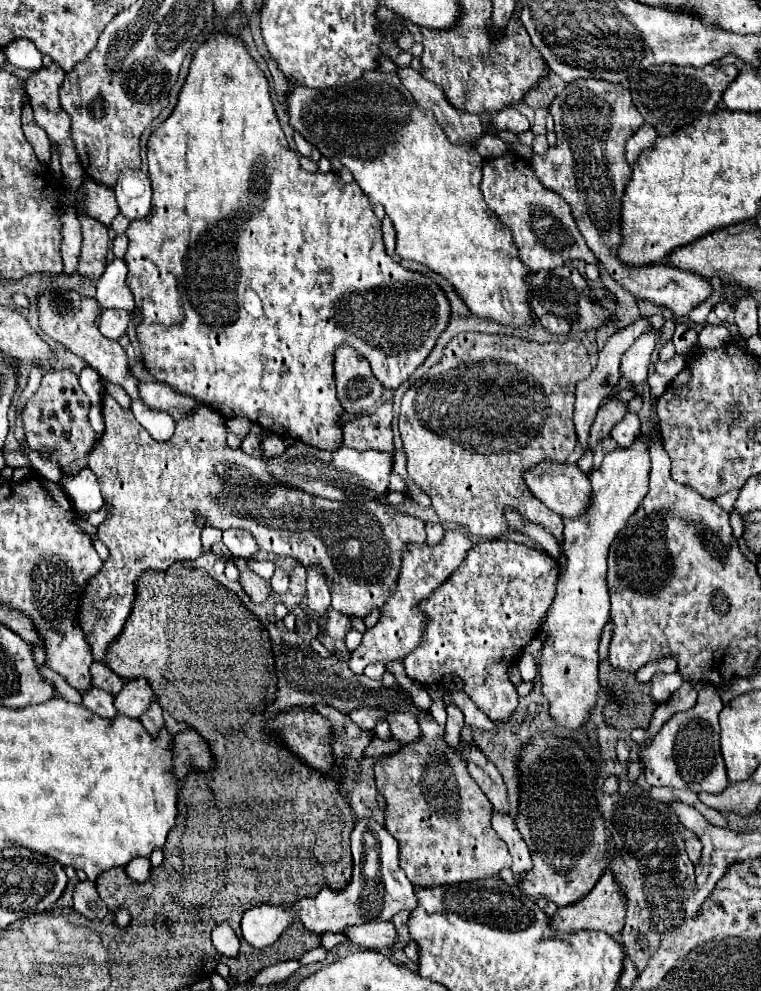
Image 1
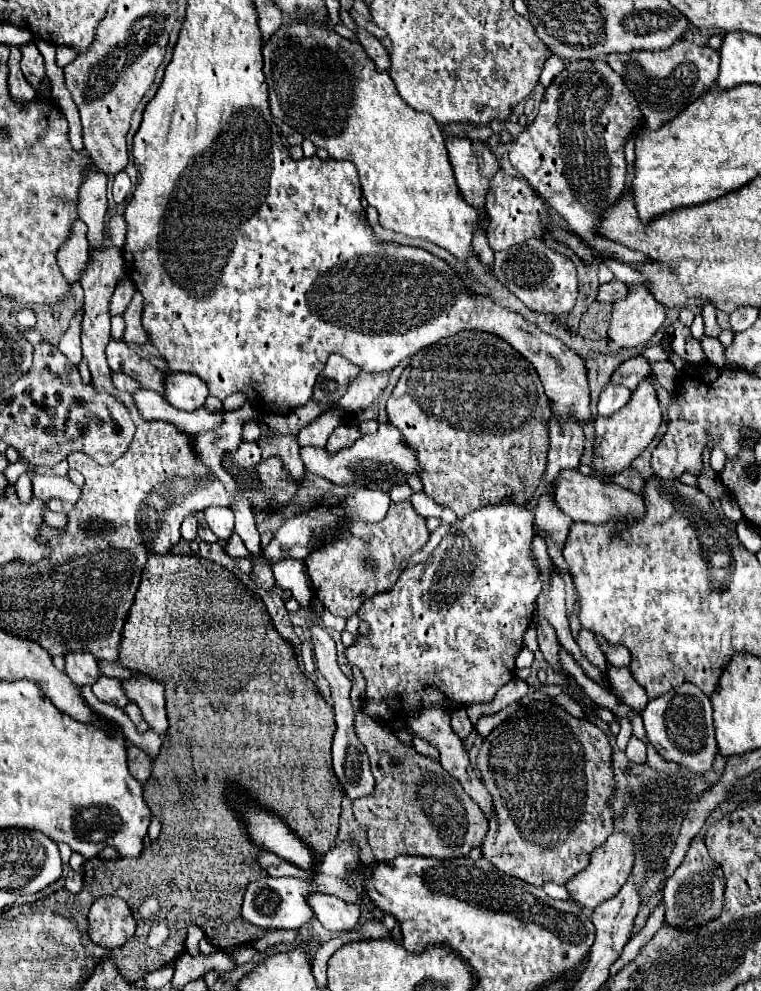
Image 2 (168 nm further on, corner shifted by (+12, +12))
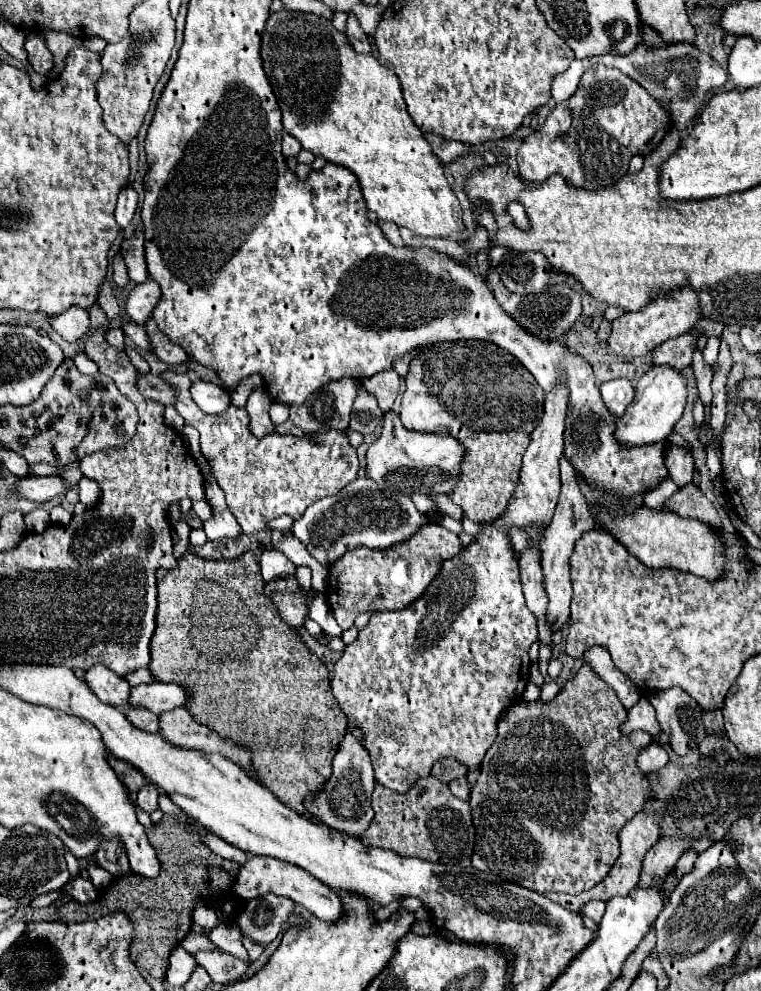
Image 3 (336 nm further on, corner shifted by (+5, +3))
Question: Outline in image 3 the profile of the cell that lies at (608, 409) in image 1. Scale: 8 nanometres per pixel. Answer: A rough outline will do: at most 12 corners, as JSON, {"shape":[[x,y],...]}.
{"shape":[[689,331],[653,349],[653,367],[685,369],[699,333]]}

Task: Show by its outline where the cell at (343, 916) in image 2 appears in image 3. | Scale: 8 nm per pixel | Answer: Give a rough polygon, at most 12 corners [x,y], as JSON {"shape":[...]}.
{"shape":[[249,857],[233,891],[289,897],[317,919],[345,915],[337,891],[297,865]]}

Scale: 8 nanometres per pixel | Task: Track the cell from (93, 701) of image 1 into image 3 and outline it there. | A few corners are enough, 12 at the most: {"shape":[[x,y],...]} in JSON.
{"shape":[[147,683],[129,691],[127,707],[151,713],[185,705],[175,683]]}

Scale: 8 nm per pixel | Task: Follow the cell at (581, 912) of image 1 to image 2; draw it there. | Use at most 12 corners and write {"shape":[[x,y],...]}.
{"shape":[[612,832],[566,888],[594,910],[632,870],[632,836]]}

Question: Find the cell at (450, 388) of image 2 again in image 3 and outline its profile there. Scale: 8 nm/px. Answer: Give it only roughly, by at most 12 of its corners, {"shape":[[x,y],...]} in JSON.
{"shape":[[439,343],[401,423],[463,445],[451,501],[503,513],[545,391],[505,349]]}

